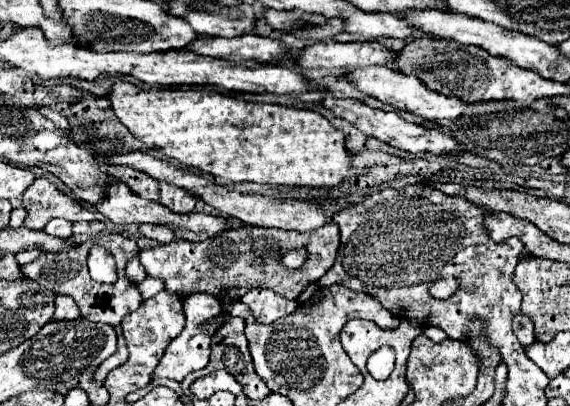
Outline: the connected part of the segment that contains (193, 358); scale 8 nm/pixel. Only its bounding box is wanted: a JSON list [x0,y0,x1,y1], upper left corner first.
[154,293,222,381]

